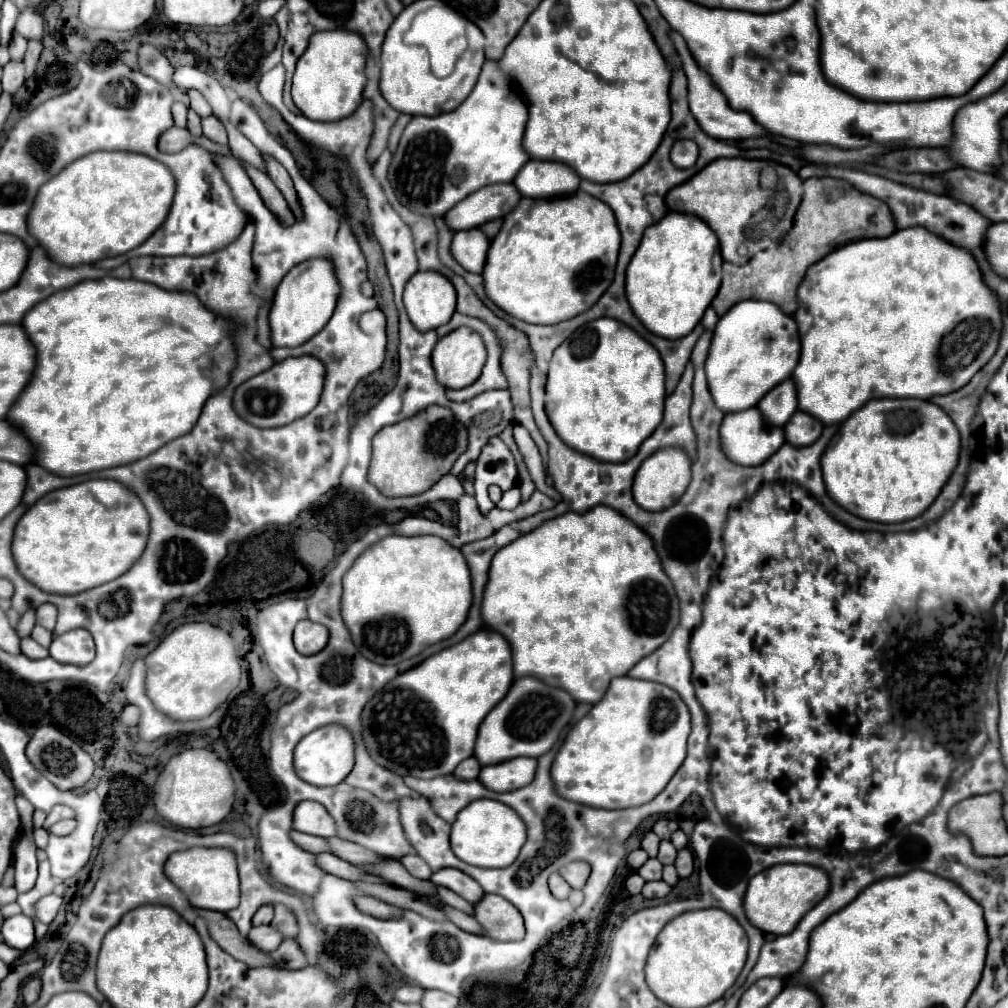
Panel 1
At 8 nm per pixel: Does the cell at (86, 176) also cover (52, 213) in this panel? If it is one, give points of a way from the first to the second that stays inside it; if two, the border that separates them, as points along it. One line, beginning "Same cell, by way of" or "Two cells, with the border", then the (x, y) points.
Same cell, by way of (77, 169), (68, 188), (66, 199)

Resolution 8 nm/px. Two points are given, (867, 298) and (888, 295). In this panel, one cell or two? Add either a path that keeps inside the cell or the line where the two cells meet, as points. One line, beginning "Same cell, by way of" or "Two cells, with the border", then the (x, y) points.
Same cell, by way of (877, 291)

